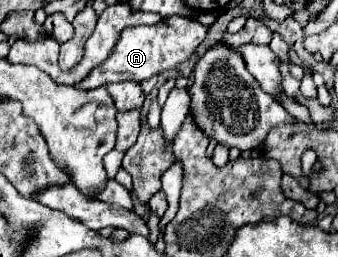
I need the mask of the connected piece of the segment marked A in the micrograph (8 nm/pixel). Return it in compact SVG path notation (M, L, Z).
M168 17L162 19L158 25L150 25L150 27L128 27L122 31L122 37L116 43L112 55L106 61L102 61L98 67L94 67L90 75L76 87L94 89L112 81L128 81L128 79L144 81L162 71L176 69L196 51L196 47L204 41L204 37L206 37L206 27L186 17Z

